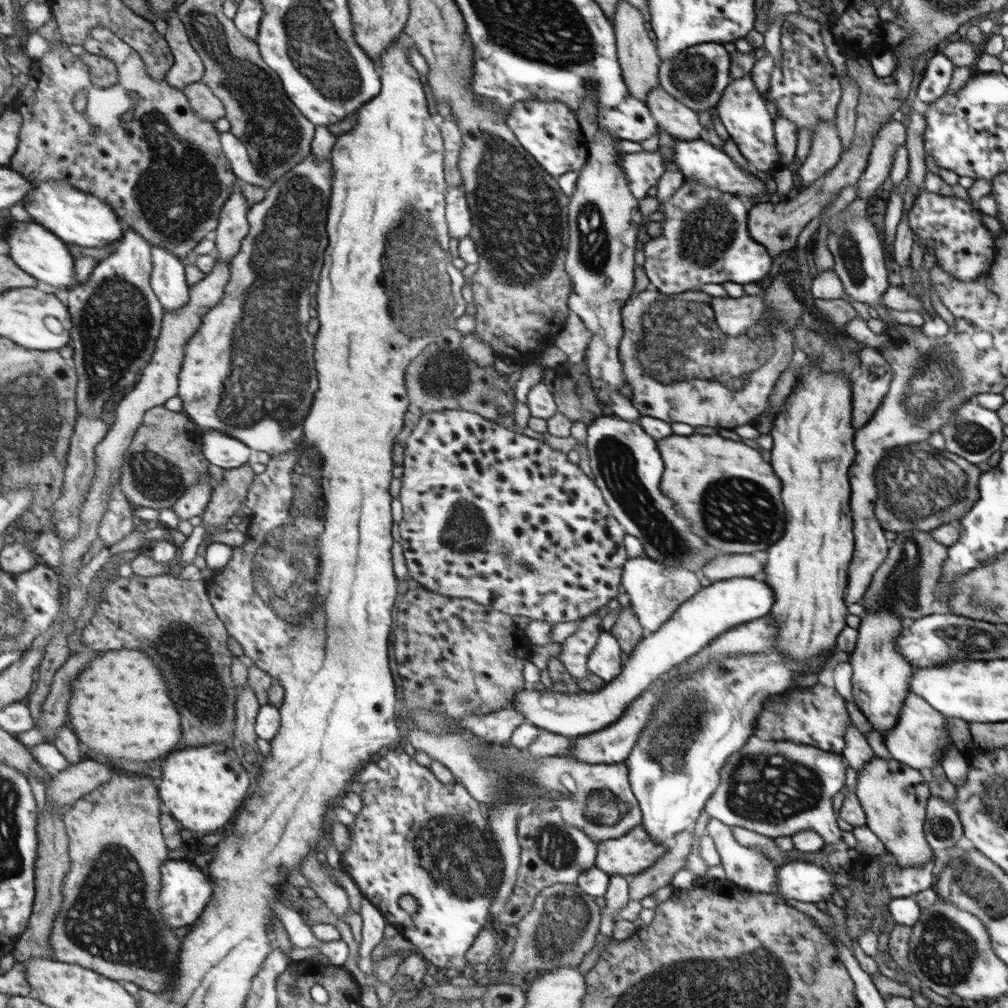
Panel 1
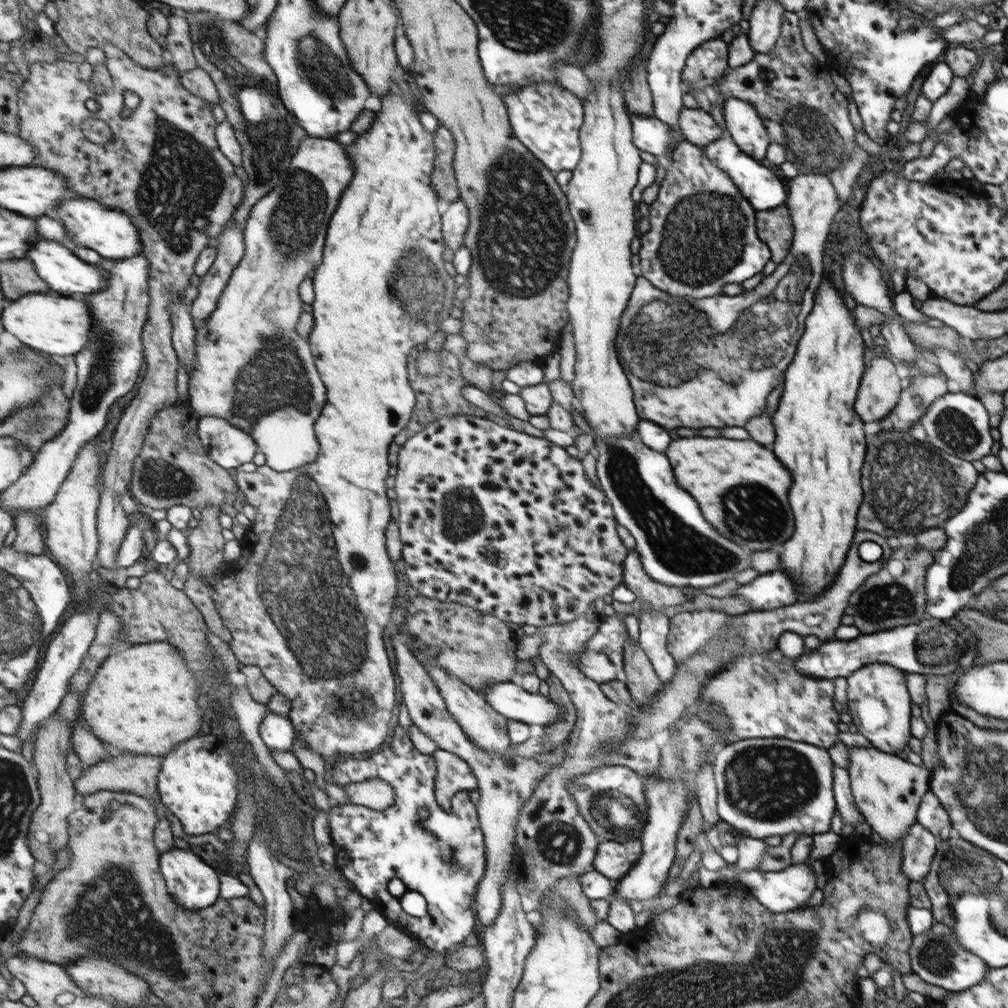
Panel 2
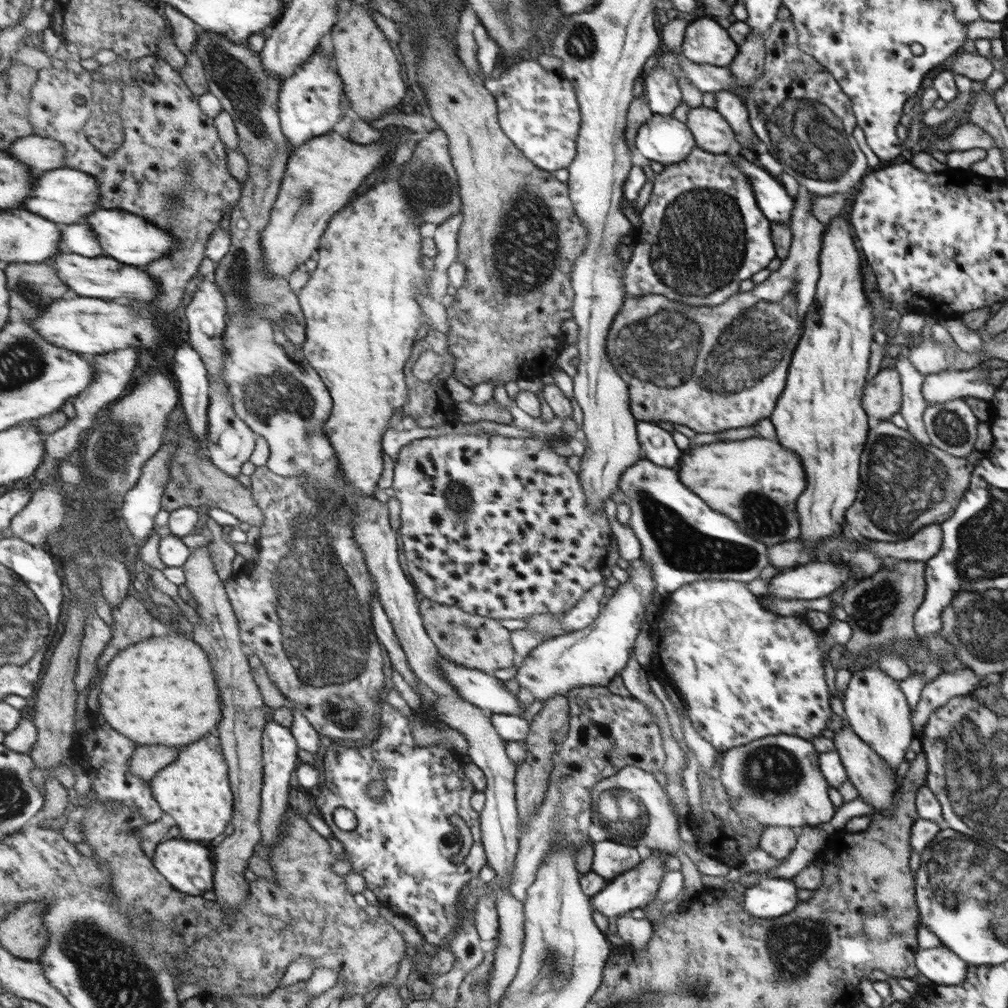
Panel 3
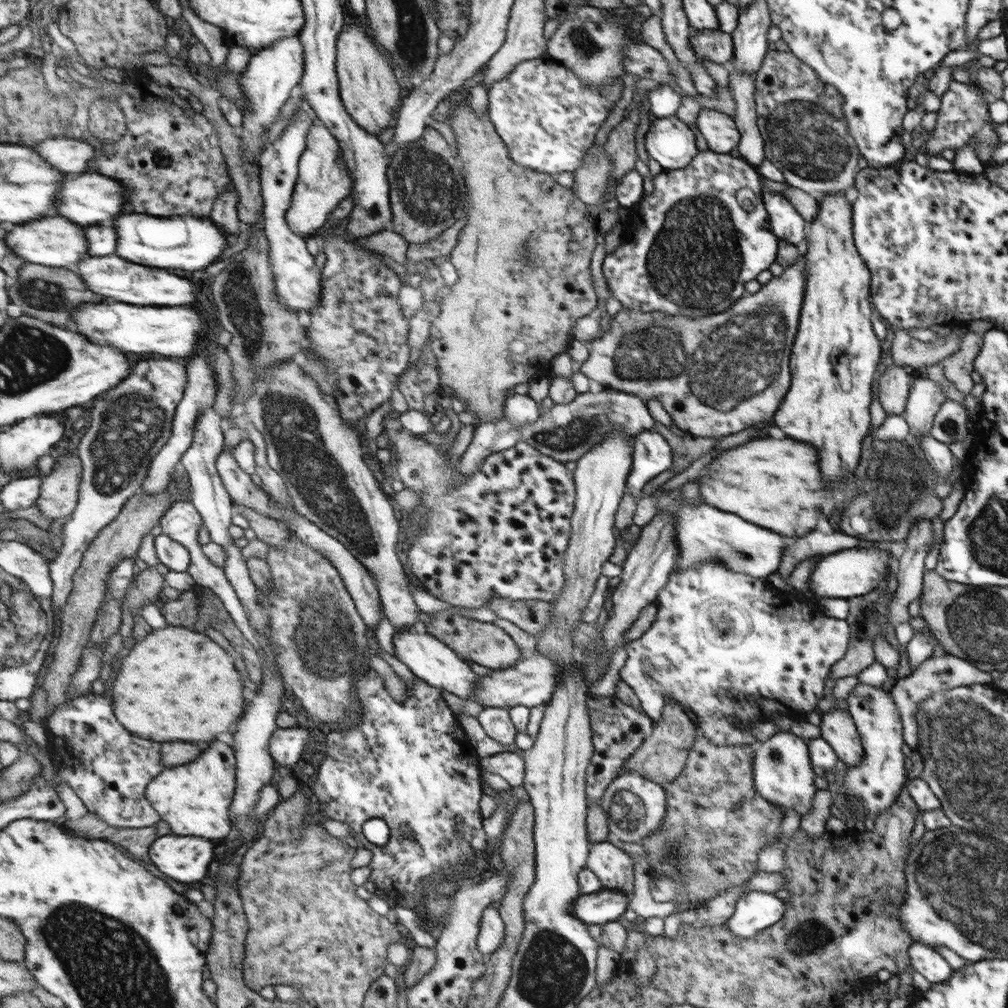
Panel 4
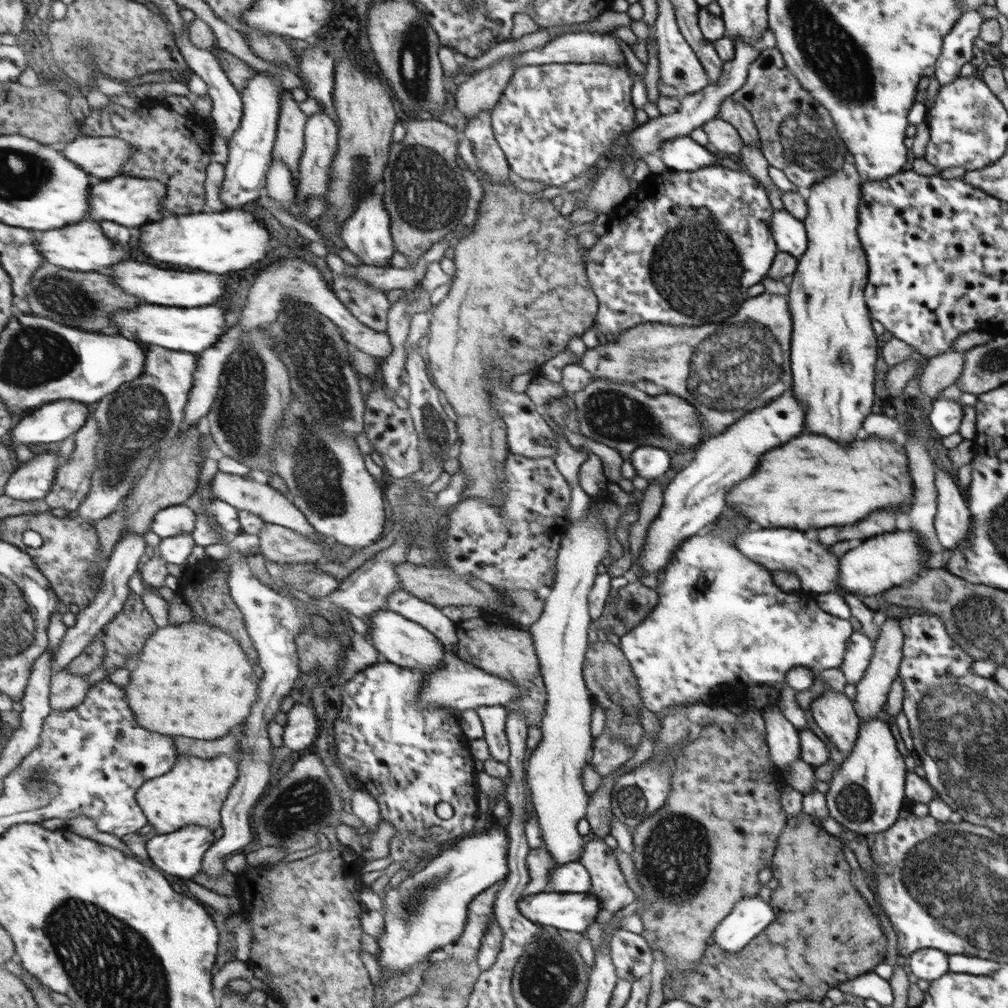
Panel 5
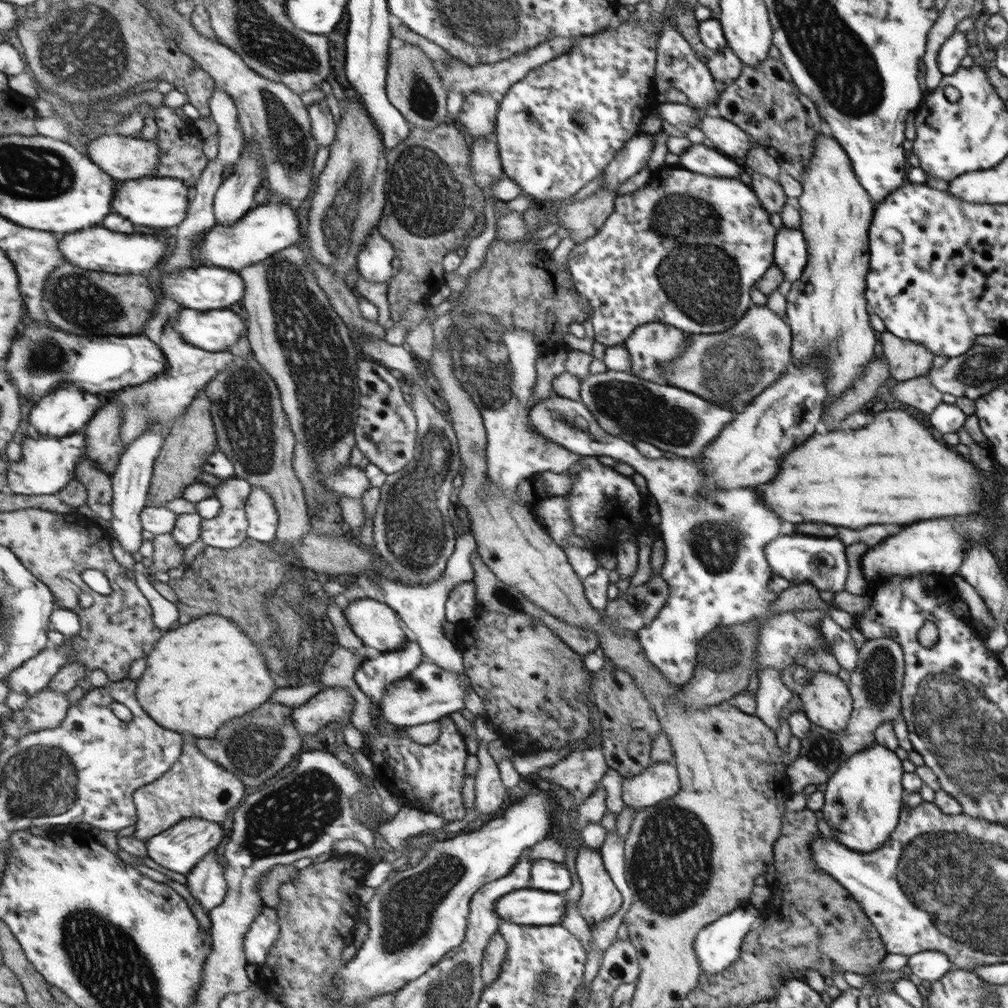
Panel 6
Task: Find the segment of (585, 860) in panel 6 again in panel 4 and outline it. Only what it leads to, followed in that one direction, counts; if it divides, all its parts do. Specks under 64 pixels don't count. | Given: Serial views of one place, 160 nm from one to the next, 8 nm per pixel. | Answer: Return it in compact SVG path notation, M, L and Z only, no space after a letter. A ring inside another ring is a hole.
M609 840L594 844L590 852L589 869L600 879L603 888L608 890L619 890L633 894L635 888L635 873L633 872L633 858L630 854L616 848Z

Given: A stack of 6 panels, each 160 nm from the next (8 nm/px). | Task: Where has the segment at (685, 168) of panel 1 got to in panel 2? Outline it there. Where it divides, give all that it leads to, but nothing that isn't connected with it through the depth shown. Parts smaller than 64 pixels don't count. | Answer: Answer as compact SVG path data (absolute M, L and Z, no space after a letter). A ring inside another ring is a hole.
M720 138L708 146L702 147L702 150L715 165L729 174L756 210L771 210L771 208L782 207L788 202L788 189L786 189L786 184L781 180L781 177L770 167L763 165L761 161L751 157L749 153L742 151L736 142Z

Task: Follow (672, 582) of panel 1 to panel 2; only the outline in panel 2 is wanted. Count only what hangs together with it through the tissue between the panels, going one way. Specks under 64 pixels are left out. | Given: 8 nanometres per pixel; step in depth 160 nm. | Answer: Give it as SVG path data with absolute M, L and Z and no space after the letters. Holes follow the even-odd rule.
M630 549L629 555L626 556L625 568L629 576L625 579L625 585L636 594L642 604L642 614L639 622L639 645L649 658L653 669L663 684L670 684L677 671L677 665L672 655L667 651L667 636L669 633L670 618L664 615L664 608L667 606L678 606L687 601L687 594L683 591L688 587L666 586L660 584L652 578L645 576L644 566L640 560L638 551Z

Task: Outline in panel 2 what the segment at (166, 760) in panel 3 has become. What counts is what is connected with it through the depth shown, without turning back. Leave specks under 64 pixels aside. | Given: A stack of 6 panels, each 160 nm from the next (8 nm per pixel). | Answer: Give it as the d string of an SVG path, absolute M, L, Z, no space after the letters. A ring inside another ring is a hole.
M120 752L120 754L116 754L113 758L101 764L94 765L90 769L86 769L84 777L75 782L77 792L82 794L85 798L101 791L129 791L130 793L137 793L154 802L154 805L157 806L157 810L159 811L160 818L167 818L172 822L174 836L185 839L189 844L212 844L218 854L227 855L229 845L222 841L217 834L204 834L202 838L200 836L188 835L183 830L182 822L168 810L168 806L166 806L164 800L162 800L158 784L158 780L161 778L160 772L162 772L162 764L164 764L164 758L160 758L160 756L142 756L142 754L128 754L128 756L124 756L124 754Z

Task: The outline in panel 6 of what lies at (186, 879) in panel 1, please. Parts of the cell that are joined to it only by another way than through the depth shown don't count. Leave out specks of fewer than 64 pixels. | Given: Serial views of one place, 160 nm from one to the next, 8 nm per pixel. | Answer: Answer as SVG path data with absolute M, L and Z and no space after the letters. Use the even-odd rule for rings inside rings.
M204 818L184 819L177 824L177 827L170 828L170 831L150 839L148 841L149 853L155 862L187 876L206 856L216 851L218 846L224 842L224 838L226 838L226 830L220 823Z

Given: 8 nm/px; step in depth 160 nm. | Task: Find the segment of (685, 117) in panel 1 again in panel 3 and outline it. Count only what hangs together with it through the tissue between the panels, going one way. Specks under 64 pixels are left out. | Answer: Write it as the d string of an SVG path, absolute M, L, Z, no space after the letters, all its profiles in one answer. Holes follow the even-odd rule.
M692 108L687 115L689 128L696 138L696 146L711 153L726 154L735 149L736 138L730 123L715 109Z

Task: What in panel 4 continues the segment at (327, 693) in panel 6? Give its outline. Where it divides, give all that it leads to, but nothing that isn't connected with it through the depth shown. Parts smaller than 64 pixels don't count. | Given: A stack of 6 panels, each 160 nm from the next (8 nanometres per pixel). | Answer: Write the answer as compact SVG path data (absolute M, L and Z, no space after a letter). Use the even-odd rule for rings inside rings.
M300 726L294 728L280 727L274 733L271 740L272 754L283 774L296 768L298 762L302 760L302 754L308 752L306 746L308 746L310 738L312 738L310 730Z

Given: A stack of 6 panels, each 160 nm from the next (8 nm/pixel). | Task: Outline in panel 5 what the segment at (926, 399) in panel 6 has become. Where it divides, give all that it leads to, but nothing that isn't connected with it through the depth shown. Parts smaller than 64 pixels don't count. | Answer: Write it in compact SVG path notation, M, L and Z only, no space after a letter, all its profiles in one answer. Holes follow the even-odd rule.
M949 351L931 357L920 376L918 384L924 396L938 399L941 390L952 386L964 368L964 352Z

